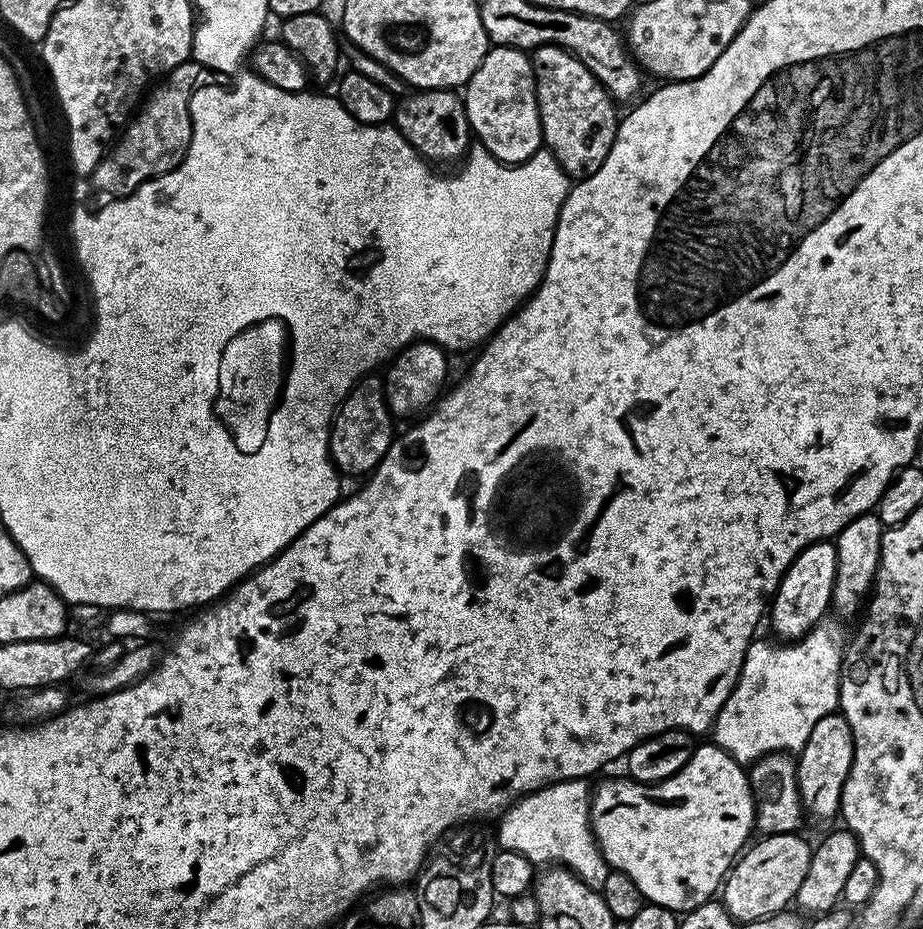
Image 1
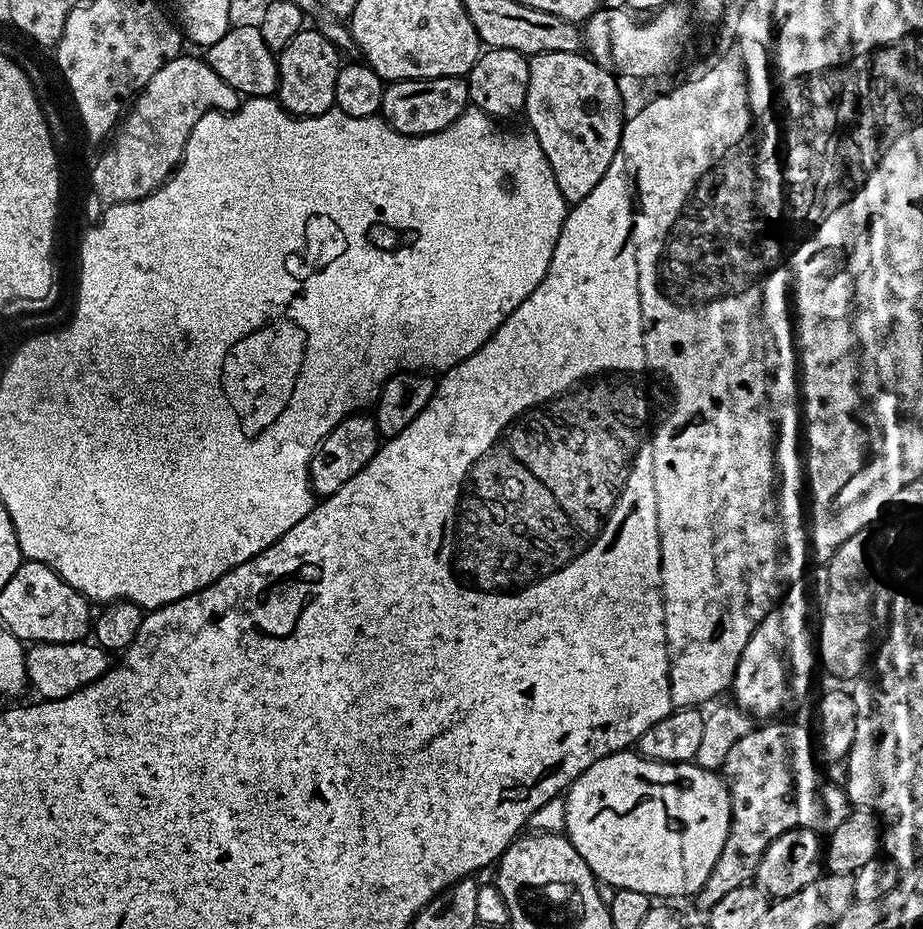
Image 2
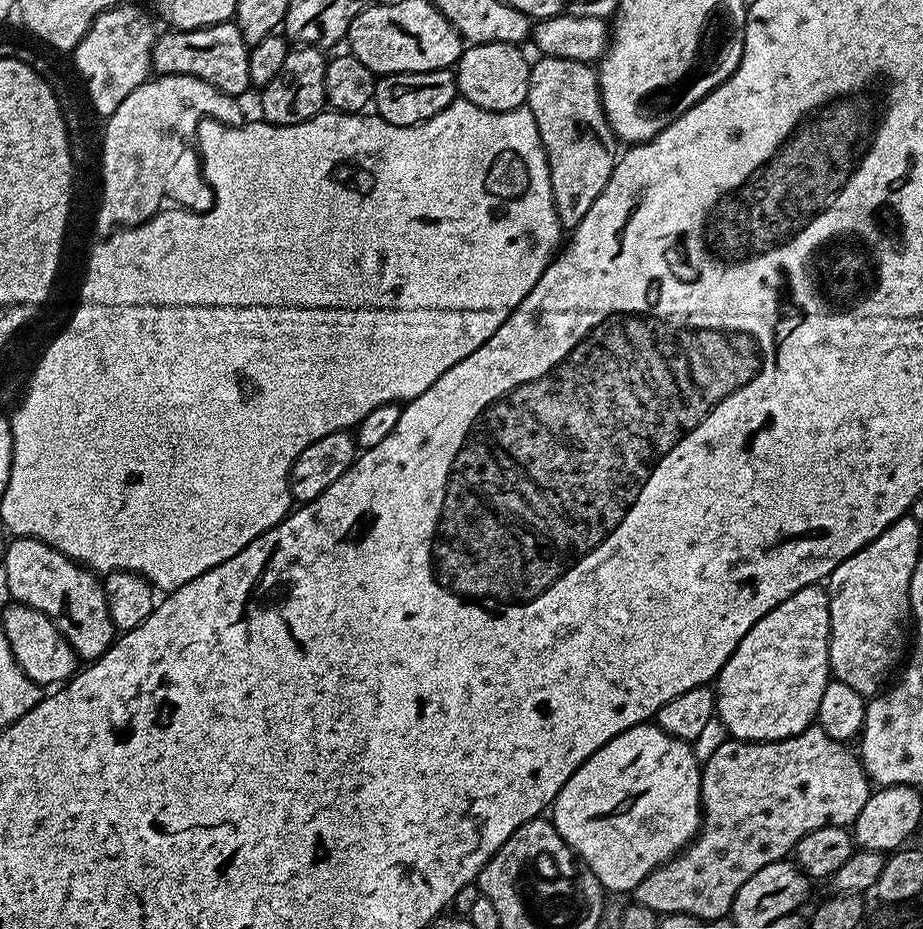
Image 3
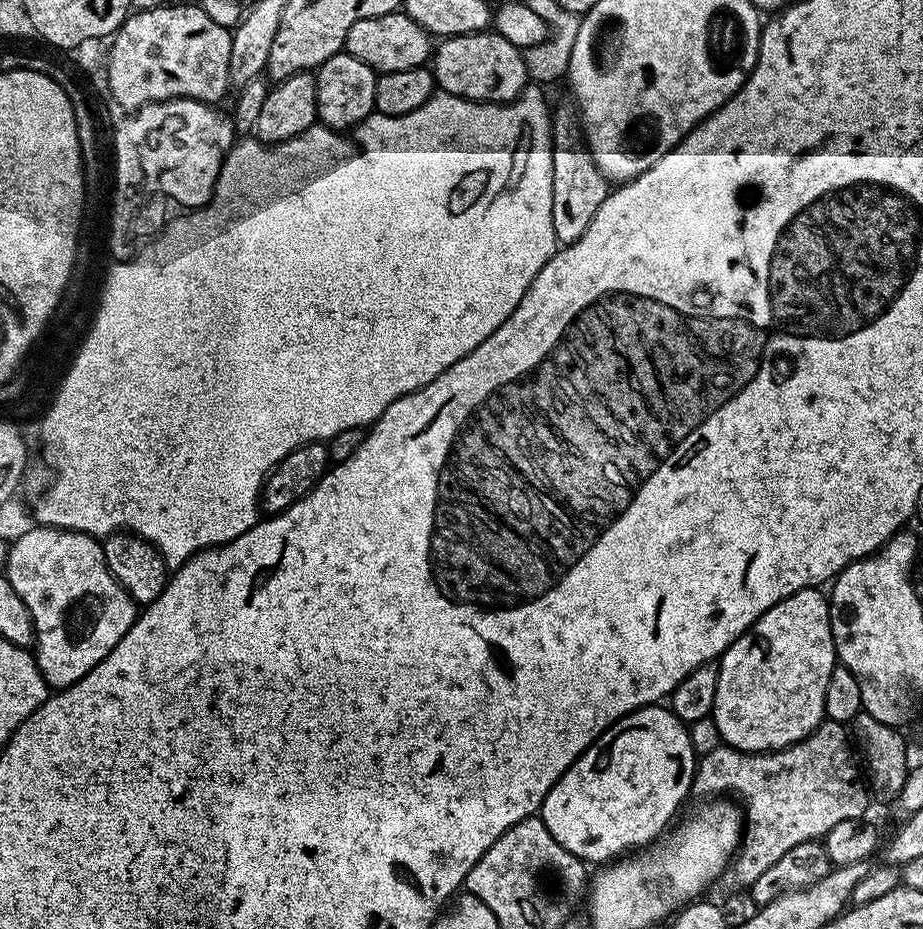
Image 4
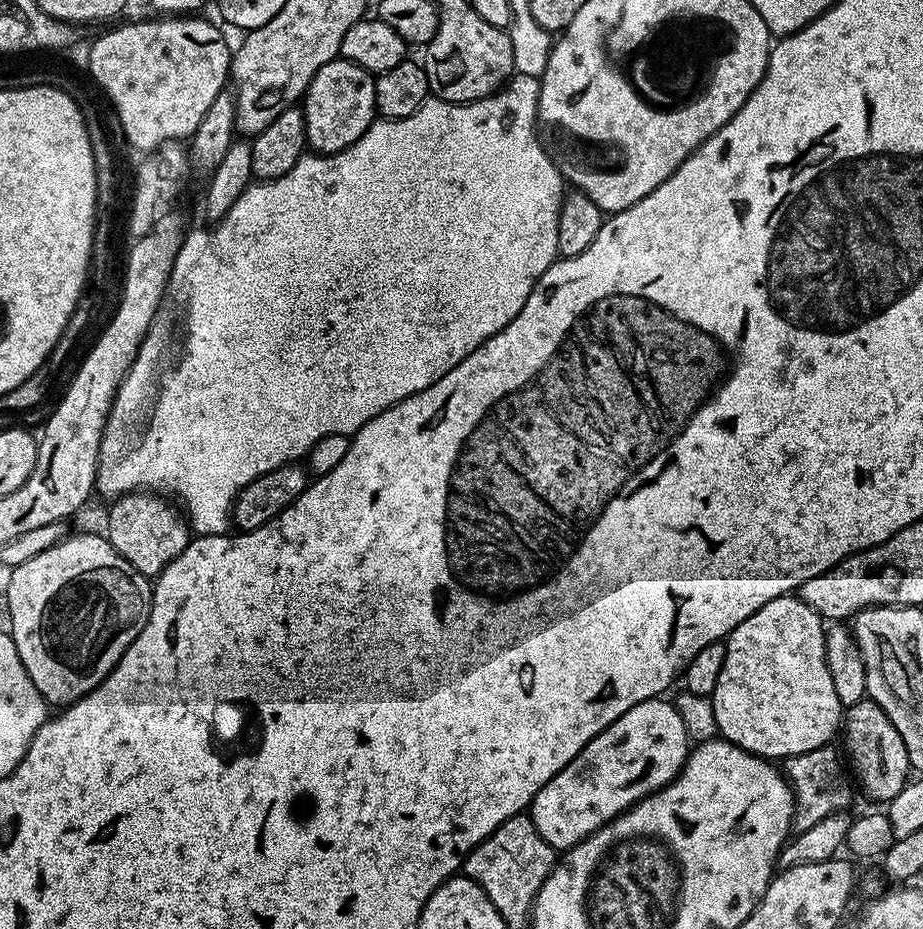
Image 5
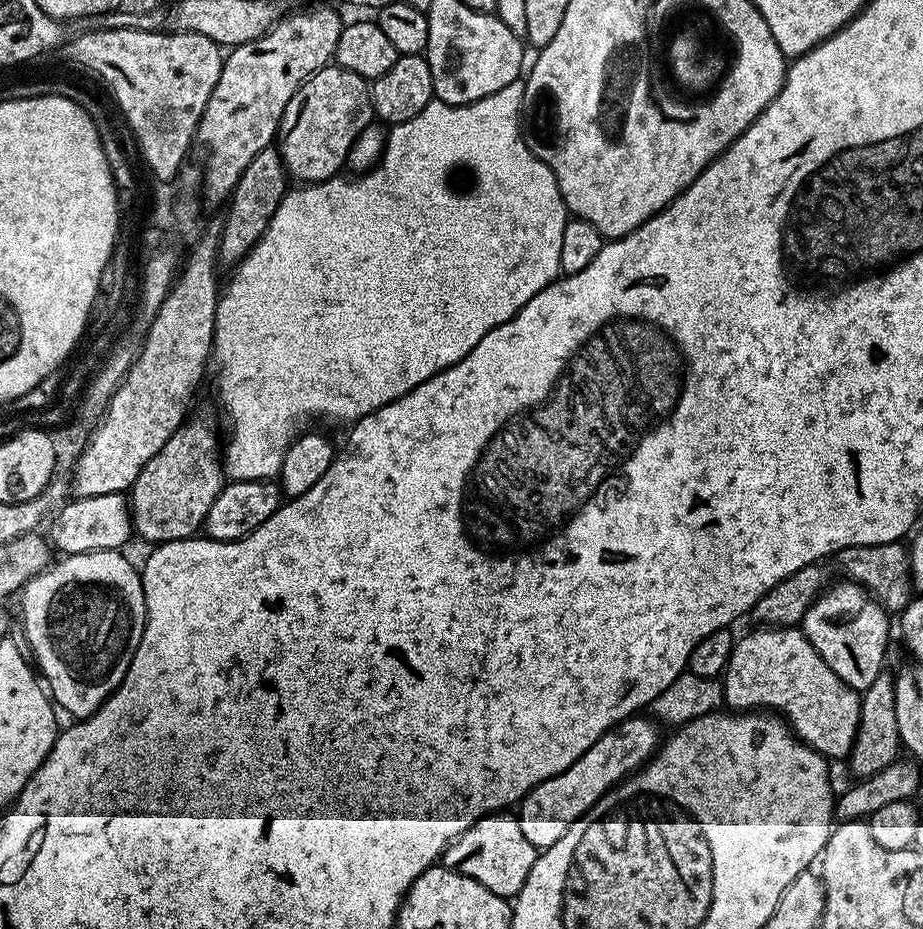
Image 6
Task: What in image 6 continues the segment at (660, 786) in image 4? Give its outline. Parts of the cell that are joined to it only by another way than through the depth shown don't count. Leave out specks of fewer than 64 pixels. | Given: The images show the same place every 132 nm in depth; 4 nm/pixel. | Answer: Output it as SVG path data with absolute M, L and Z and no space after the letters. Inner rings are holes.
M633 714L621 720L616 727L600 735L598 742L594 742L594 746L590 746L590 750L579 756L565 772L542 782L520 801L518 819L522 834L530 838L536 849L554 846L554 842L570 830L579 816L586 815L595 806L598 798L605 796L624 777L643 768L652 759L662 736L656 733L657 725L651 719L643 720L642 717Z

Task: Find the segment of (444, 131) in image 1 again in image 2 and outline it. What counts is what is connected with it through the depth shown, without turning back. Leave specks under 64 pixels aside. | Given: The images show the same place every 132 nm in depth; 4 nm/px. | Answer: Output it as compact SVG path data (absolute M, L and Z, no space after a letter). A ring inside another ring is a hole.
M462 76L429 80L394 80L384 85L379 115L394 130L407 136L425 136L446 130L470 106L468 81Z

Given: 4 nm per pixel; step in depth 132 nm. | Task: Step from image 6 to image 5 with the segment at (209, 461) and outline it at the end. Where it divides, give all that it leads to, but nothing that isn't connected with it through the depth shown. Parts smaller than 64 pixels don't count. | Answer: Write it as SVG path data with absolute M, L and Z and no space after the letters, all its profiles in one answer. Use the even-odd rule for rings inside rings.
M141 490L125 493L111 504L105 535L115 552L126 558L126 562L130 562L139 573L155 578L166 565L174 562L174 558L178 558L178 554L182 554L182 550L186 550L190 525L178 511L177 505L169 502L167 497Z

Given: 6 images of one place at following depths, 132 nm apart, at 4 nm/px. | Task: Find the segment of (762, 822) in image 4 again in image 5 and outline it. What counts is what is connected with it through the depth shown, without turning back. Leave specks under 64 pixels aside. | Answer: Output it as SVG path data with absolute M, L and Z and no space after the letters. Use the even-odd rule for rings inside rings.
M823 744L818 750L789 756L783 761L782 771L788 777L792 792L796 796L794 828L797 833L810 830L814 822L822 822L822 818L830 818L830 814L843 812L849 807L847 804L852 800L854 784L850 779L850 772L845 761L840 761L840 756L834 749L832 744Z

